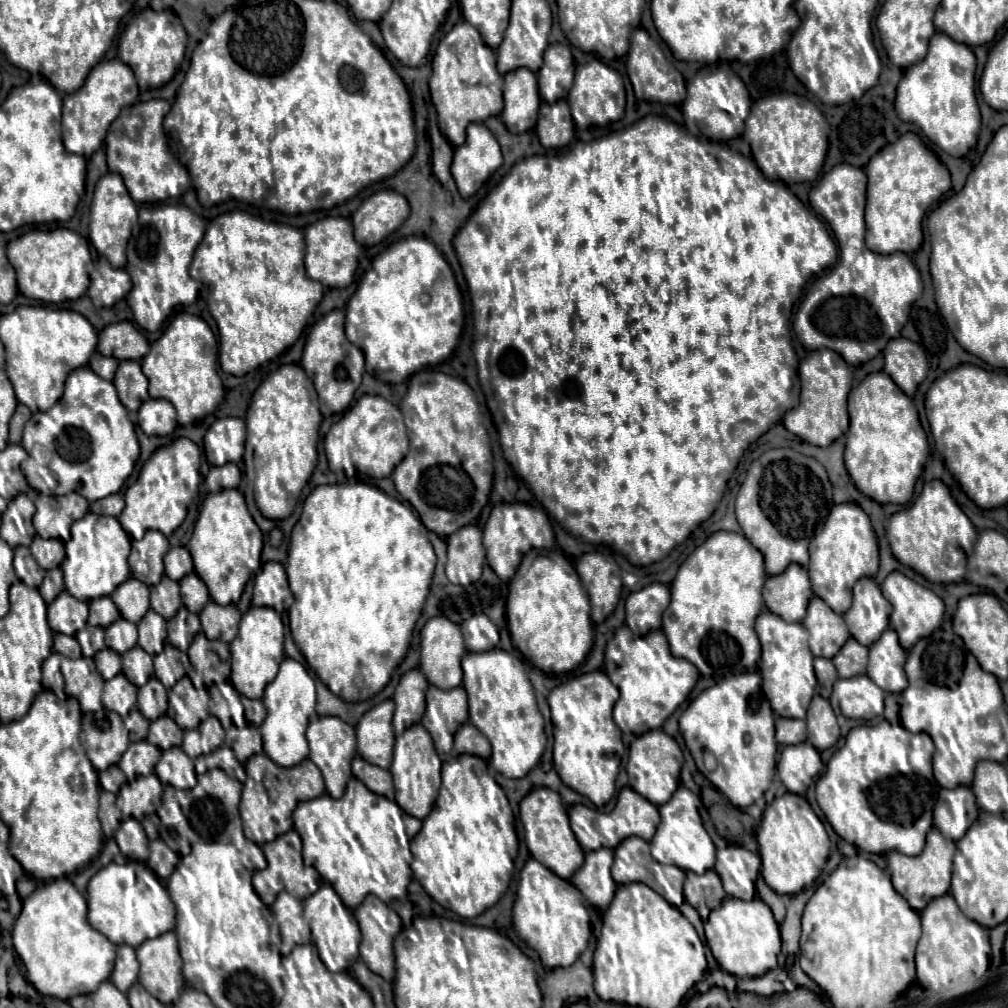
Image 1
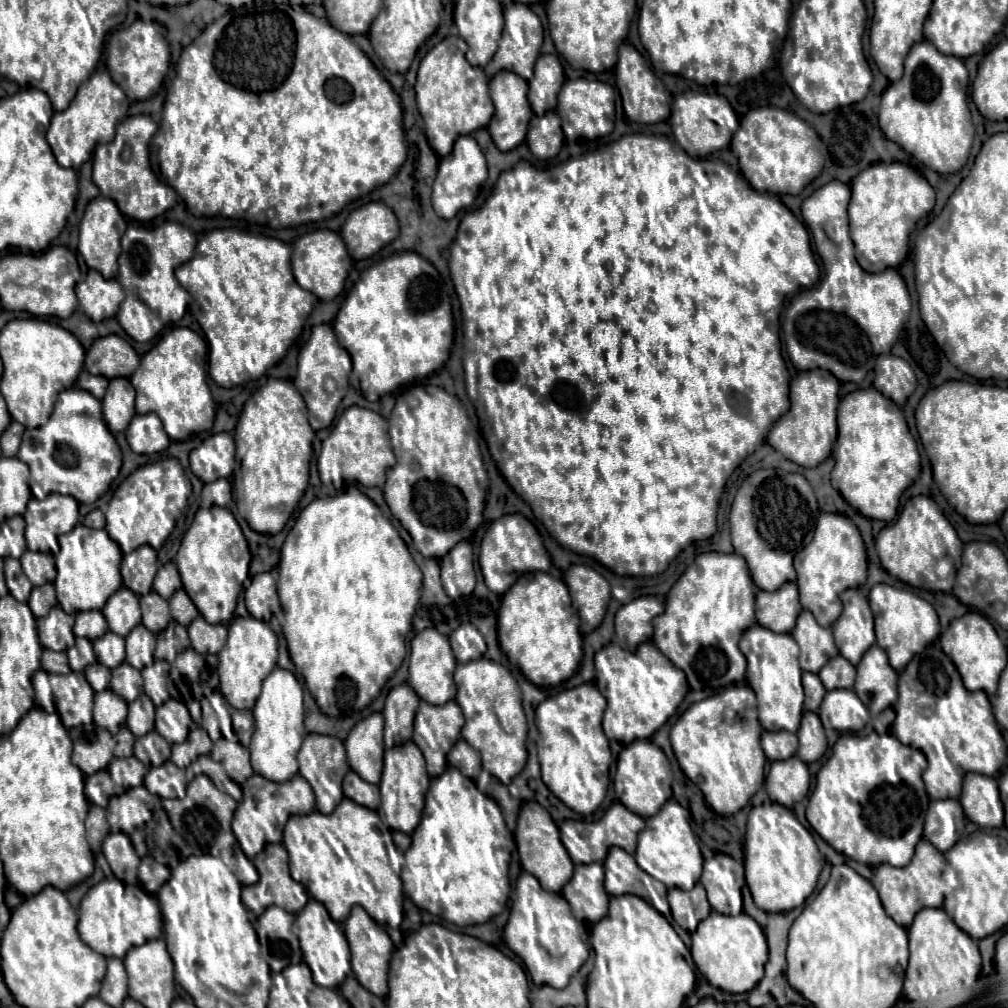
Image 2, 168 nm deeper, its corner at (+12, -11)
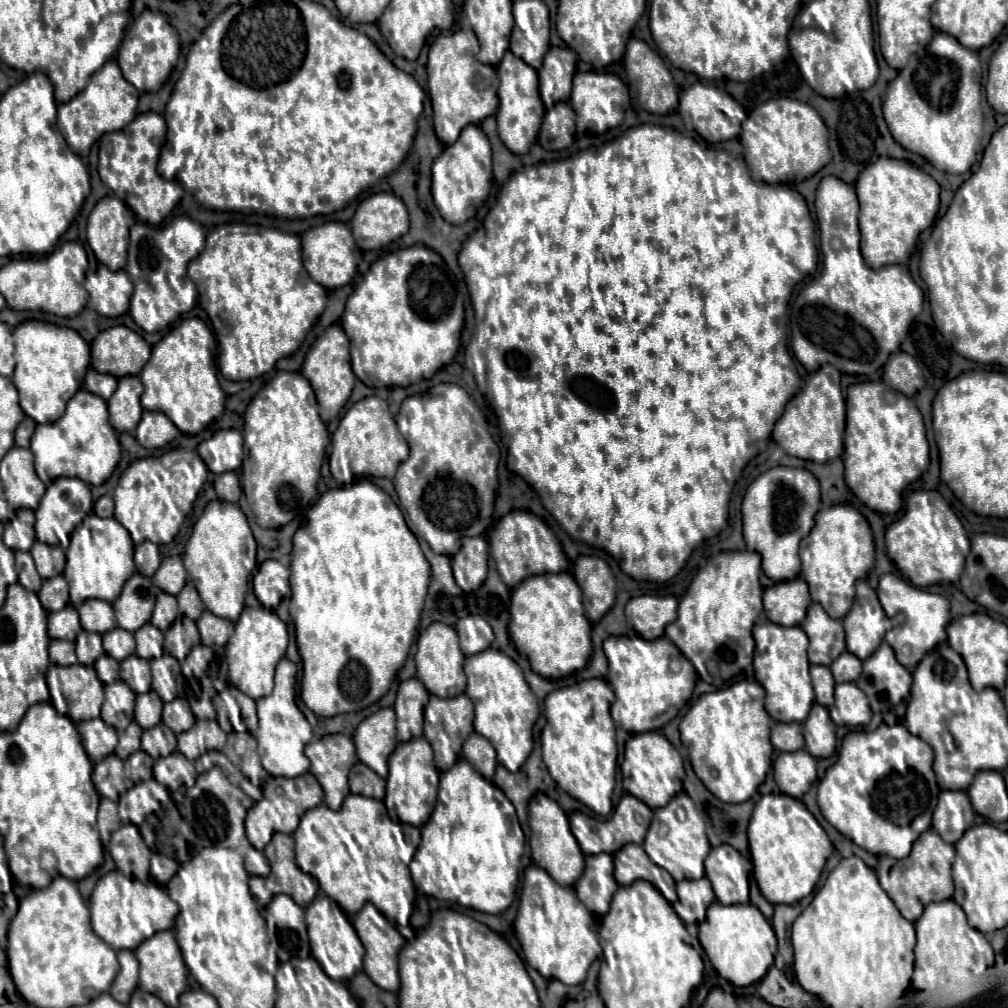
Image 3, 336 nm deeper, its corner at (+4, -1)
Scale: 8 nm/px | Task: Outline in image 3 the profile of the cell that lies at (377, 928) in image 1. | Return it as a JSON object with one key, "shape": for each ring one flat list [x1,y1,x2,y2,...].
{"shape":[[365,904,363,910,359,910,359,914,353,918,353,926,355,932,359,934,359,940,365,946,365,956,363,956,363,964,365,964,365,974,371,978,371,982,375,982,379,988,389,990,389,992,397,992,399,990,399,970,397,970,397,956,401,946,405,944,405,938,395,930,395,926,373,906,373,904]]}

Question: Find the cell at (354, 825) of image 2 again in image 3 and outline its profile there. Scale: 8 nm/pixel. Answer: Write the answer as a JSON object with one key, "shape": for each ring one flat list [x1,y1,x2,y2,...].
{"shape":[[349,794,338,812,333,812,325,804,319,804,315,808,307,810,307,814,303,814,297,830,293,832,293,838,295,838,295,862,297,862,297,866,303,872,317,878,319,889,331,900,335,900,343,912,353,916,363,908,365,902,371,902,389,922,396,921,395,923,399,926,409,925,415,900,415,886,411,879,409,864,421,841,419,828,394,822,388,816,383,801]]}

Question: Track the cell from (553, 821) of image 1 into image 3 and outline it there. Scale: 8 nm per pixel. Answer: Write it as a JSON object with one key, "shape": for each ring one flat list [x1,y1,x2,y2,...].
{"shape":[[539,792,531,798,531,802,529,802,529,828,531,828,529,846,531,846,533,862,539,868,547,870,549,876,557,884,573,886,583,872,583,852,581,852,575,836,569,830,569,820,567,820,565,812,547,794]]}

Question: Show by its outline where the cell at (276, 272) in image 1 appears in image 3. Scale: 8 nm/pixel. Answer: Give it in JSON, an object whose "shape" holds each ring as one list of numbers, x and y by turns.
{"shape":[[229,223,214,227,207,236,205,250,189,262,189,278,195,282,198,303,205,308,215,330,218,370,227,380,263,376,279,358,293,354,321,316,327,300,327,290,311,280,303,268,299,236,253,224]]}

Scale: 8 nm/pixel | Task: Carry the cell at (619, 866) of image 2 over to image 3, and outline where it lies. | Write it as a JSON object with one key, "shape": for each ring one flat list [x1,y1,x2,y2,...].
{"shape":[[627,844,627,846,623,846,623,850,615,852,613,858,615,858,615,880,617,880,621,886,633,884,635,880,647,880,647,882,651,882,669,902,675,902,675,900,677,900,675,888,671,888,671,886,663,880,663,870,649,860,649,856,645,854,645,850,643,850,641,846]]}

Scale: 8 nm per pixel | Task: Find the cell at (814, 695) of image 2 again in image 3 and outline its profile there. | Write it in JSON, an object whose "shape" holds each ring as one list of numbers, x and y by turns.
{"shape":[[811,666,811,678,815,688,815,700,825,708,833,706,835,680,831,676,831,670,827,666]]}

